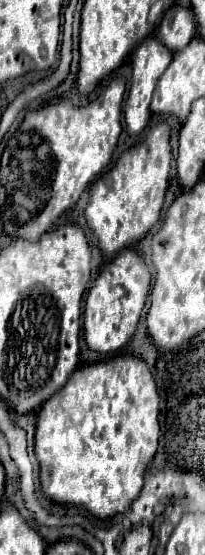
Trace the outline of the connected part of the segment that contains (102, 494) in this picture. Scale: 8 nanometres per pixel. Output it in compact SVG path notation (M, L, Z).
M122 354L116 356L108 362L96 362L96 364L86 364L74 370L74 374L68 378L66 386L62 390L58 390L56 394L52 394L40 408L38 412L38 422L36 422L36 458L40 462L40 482L42 482L42 492L62 504L80 504L86 510L90 510L94 516L106 518L106 516L114 516L114 514L122 514L130 508L132 500L140 494L142 490L142 482L144 482L144 470L148 466L148 462L154 458L156 448L158 448L158 438L160 438L160 424L158 424L158 390L156 390L156 382L146 366L146 362L138 356L132 354Z

